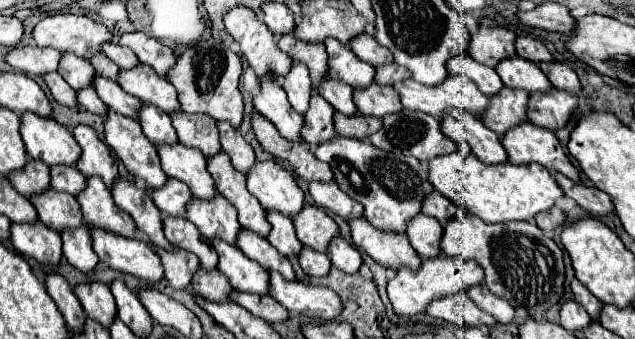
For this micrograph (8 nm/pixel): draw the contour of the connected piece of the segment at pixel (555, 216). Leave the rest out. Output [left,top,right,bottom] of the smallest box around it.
[534,207,566,233]

